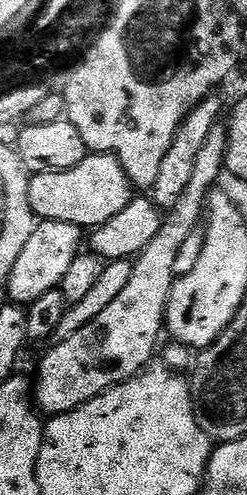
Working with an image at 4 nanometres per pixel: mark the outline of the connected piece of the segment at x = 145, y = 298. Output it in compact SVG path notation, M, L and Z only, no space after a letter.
M217 123L210 135L206 138L206 143L199 149L199 154L195 156L194 171L191 172L190 183L187 184L186 189L182 195L178 198L178 203L175 203L174 207L167 210L166 216L160 222L160 230L158 235L154 235L154 239L150 239L150 243L145 247L141 253L135 258L132 266L132 274L130 275L130 283L126 283L126 287L122 287L122 291L114 298L114 303L110 303L110 307L106 307L106 311L102 311L102 315L98 315L98 319L94 319L90 323L86 323L86 327L82 327L82 331L74 331L74 335L70 335L70 339L65 341L56 341L51 346L52 350L45 355L40 361L40 370L37 371L36 377L34 376L34 401L37 406L45 414L55 415L57 413L69 413L74 411L78 407L82 407L90 399L94 399L98 395L102 395L107 389L113 389L115 385L120 385L123 381L129 381L131 377L137 377L139 373L143 373L145 369L149 368L153 364L152 356L156 357L158 353L158 347L156 344L160 341L160 332L163 334L166 329L166 322L164 320L164 313L168 310L168 296L172 290L173 283L176 282L176 272L174 271L174 262L178 259L178 251L182 251L182 246L186 243L186 239L190 239L192 233L197 232L201 228L202 222L206 217L206 206L208 203L208 195L217 188L216 180L221 176L225 176L226 170L224 167L224 160L226 159L226 147L228 146L228 127L227 124Z

